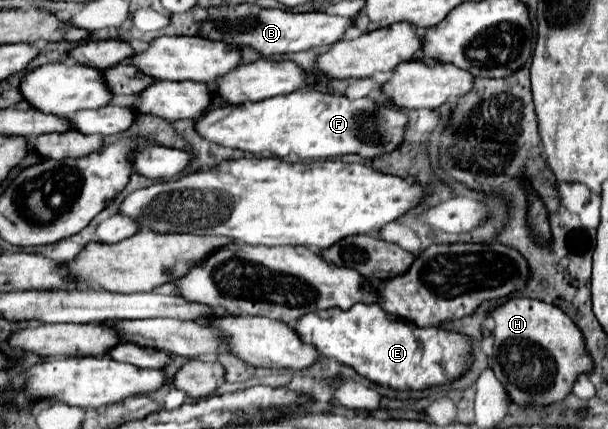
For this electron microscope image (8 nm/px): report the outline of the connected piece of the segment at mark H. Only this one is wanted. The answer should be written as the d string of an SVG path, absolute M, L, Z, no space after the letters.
M514 297L490 309L490 317L496 323L492 331L492 371L498 381L502 381L514 403L524 405L532 401L550 405L562 401L572 391L578 375L592 369L592 359L586 353L580 329L558 307L538 299Z

